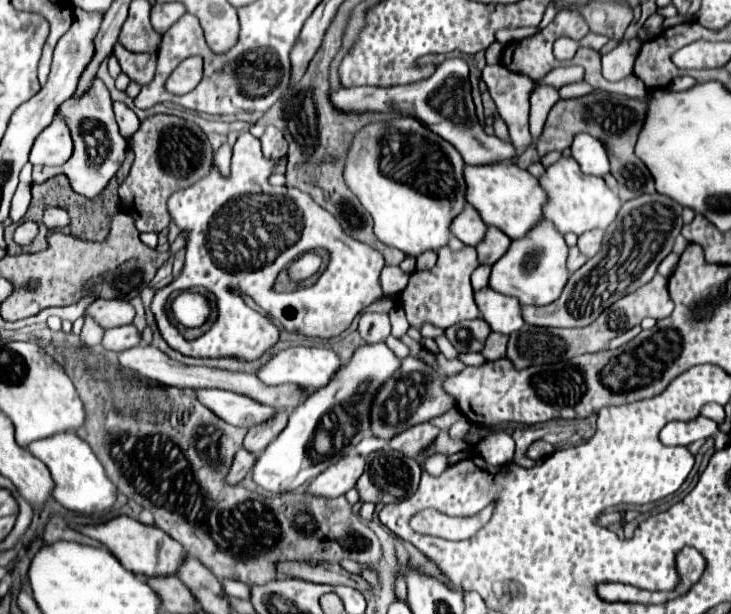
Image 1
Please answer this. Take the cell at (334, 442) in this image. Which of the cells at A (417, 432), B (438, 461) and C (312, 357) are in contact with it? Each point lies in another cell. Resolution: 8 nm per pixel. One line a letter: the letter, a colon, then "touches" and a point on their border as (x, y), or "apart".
A: apart
B: apart
C: touches (329, 380)

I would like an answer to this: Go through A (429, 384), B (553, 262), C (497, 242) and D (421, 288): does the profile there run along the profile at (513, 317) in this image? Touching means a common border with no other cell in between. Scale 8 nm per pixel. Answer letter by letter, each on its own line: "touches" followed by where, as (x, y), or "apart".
A: apart
B: touches (505, 294)
C: apart
D: touches (475, 303)

